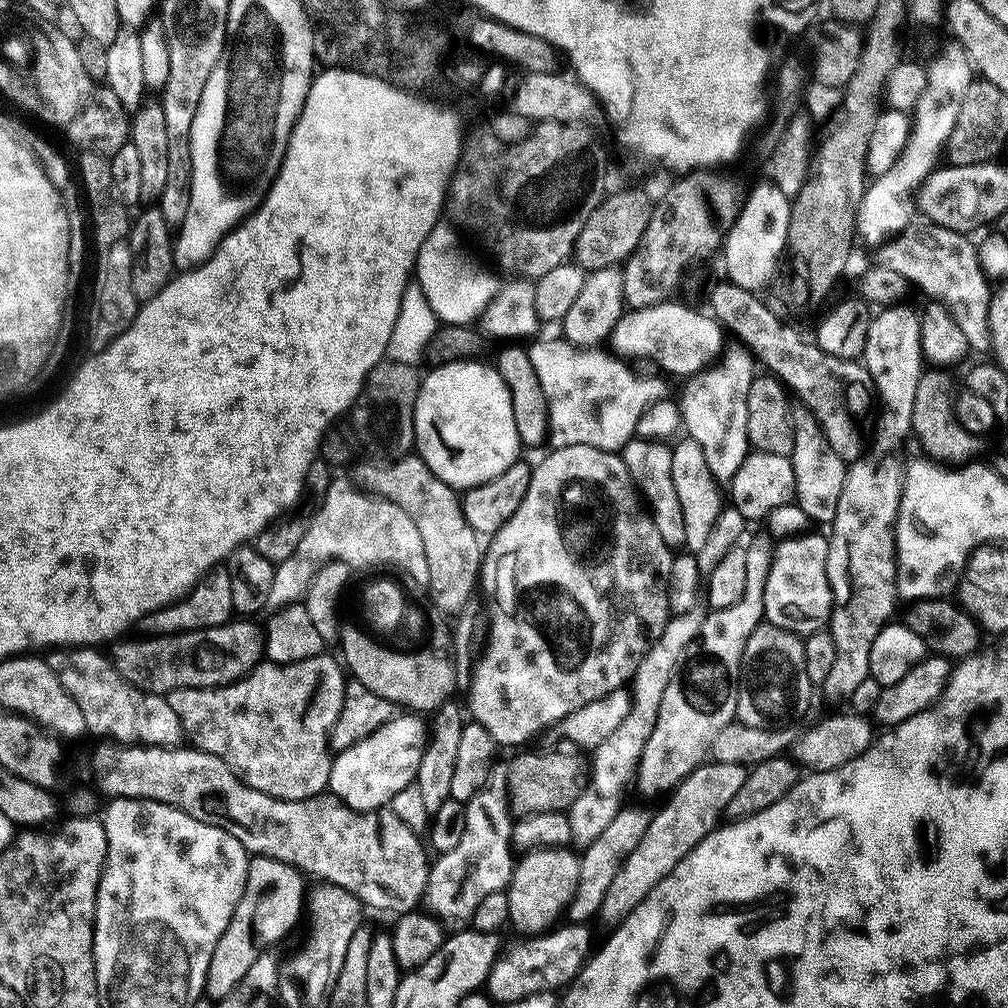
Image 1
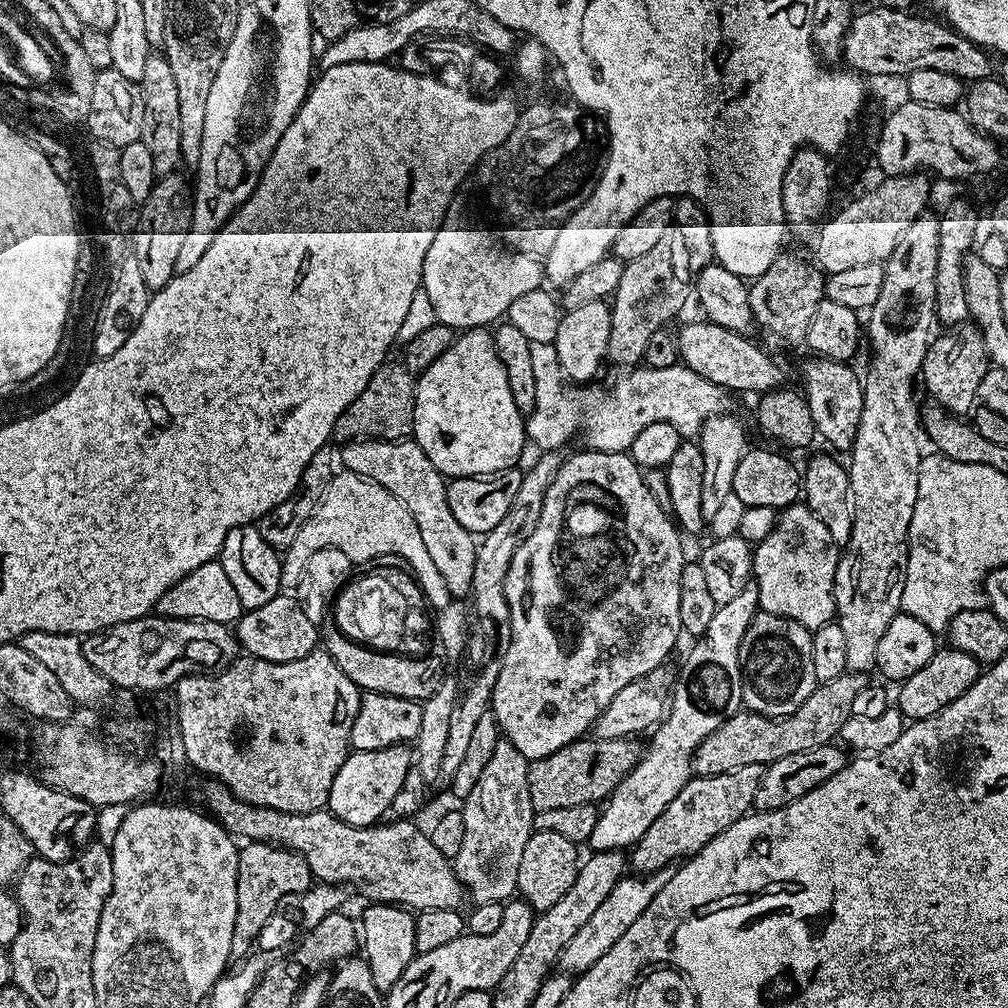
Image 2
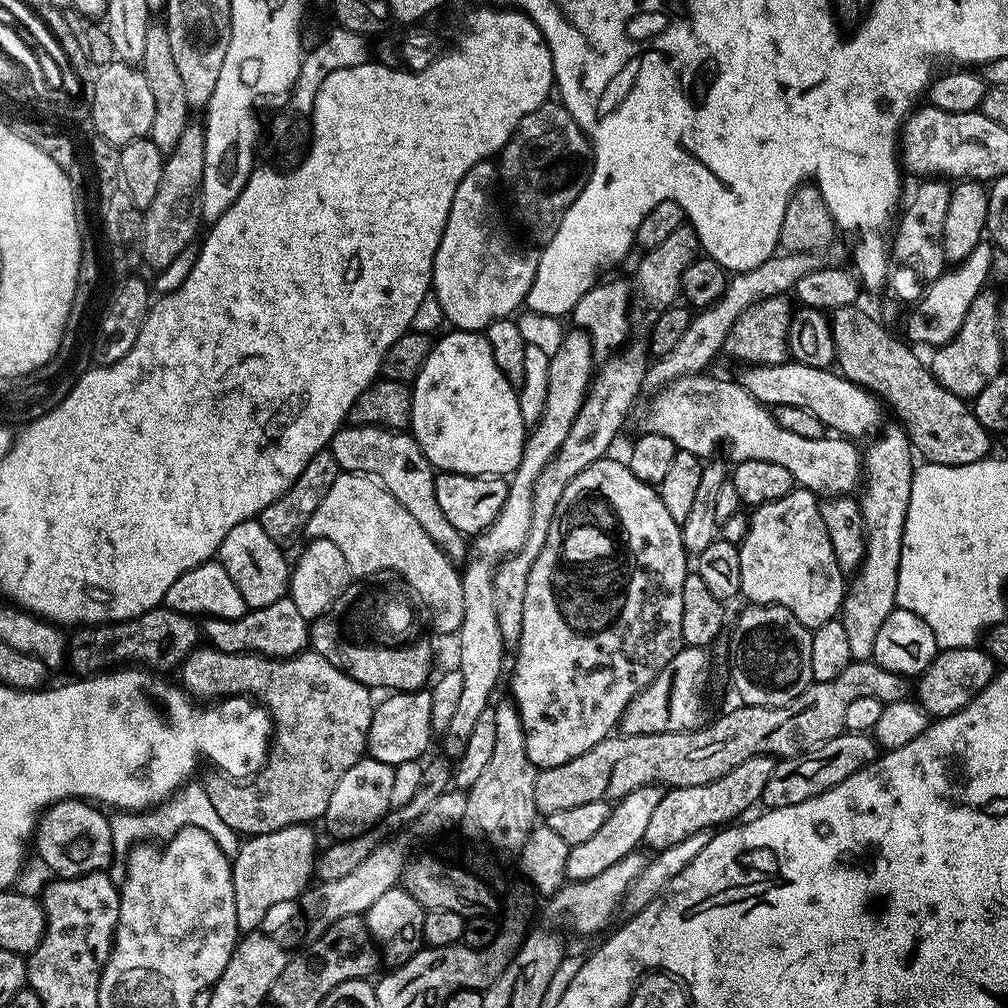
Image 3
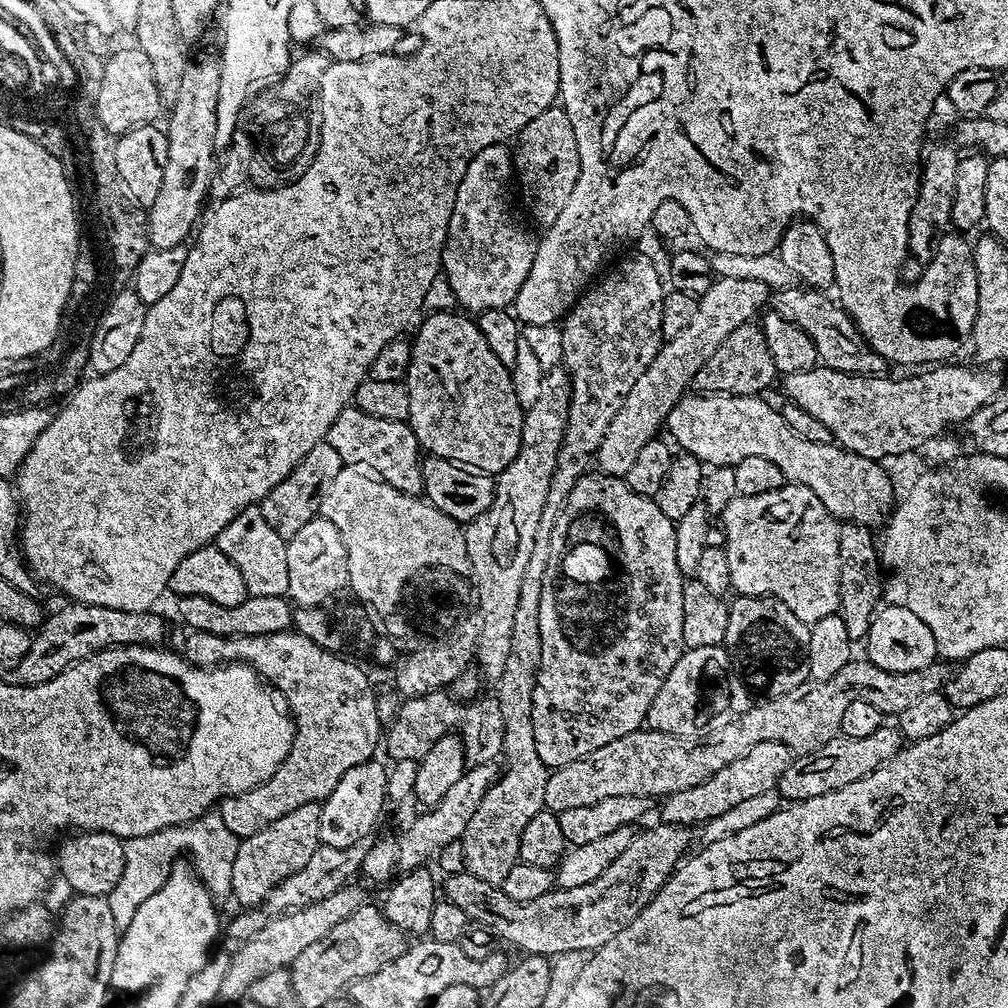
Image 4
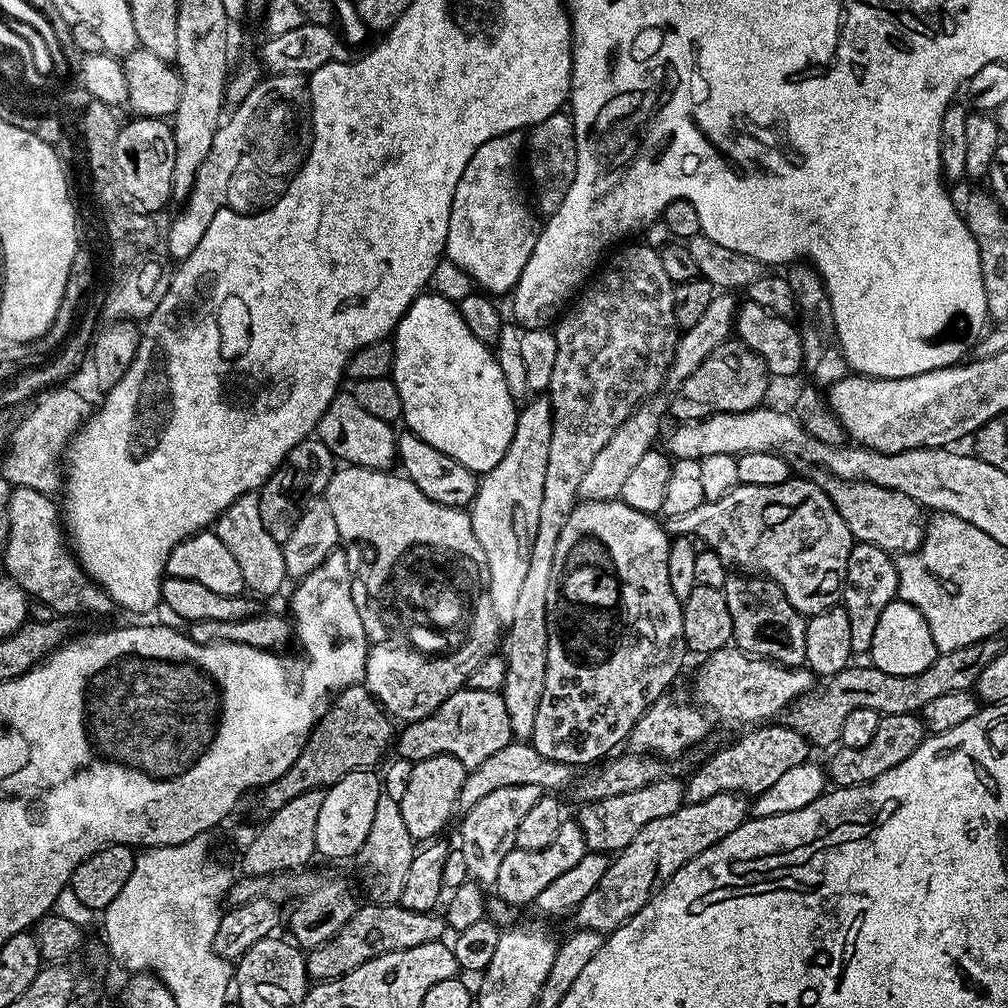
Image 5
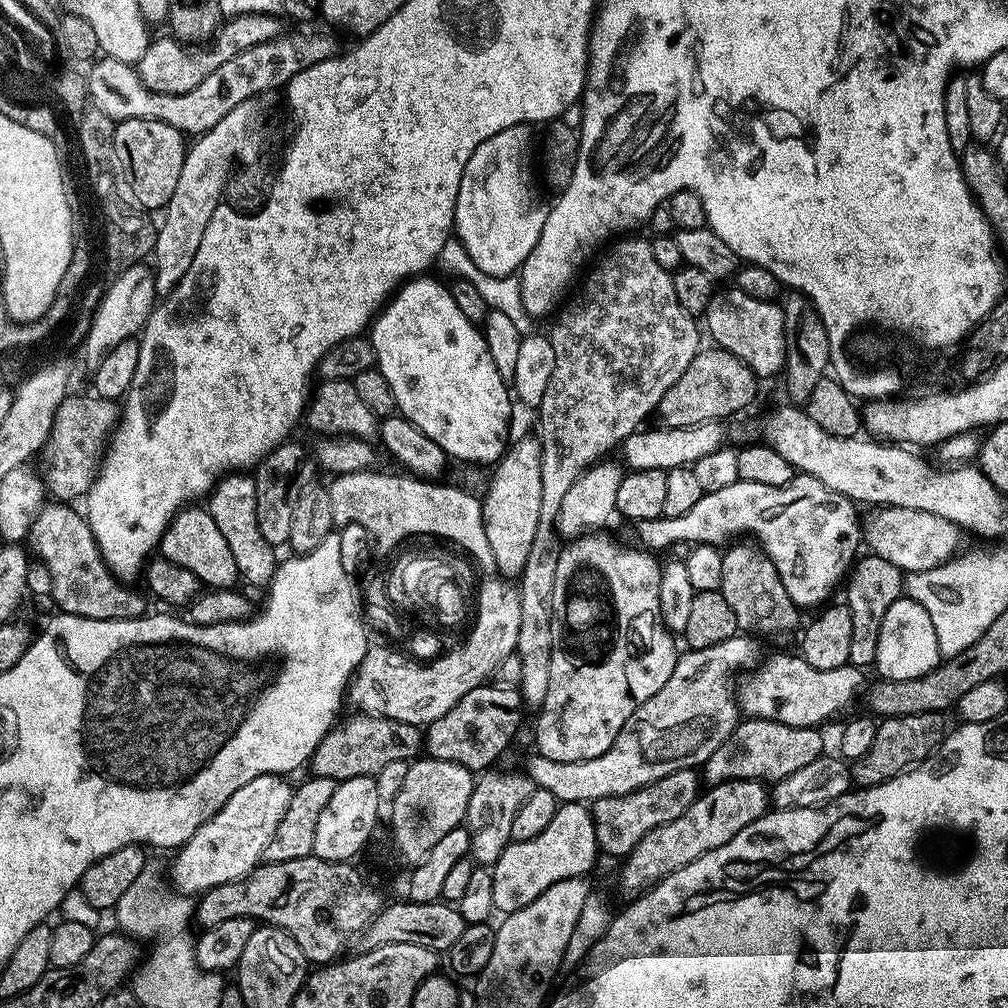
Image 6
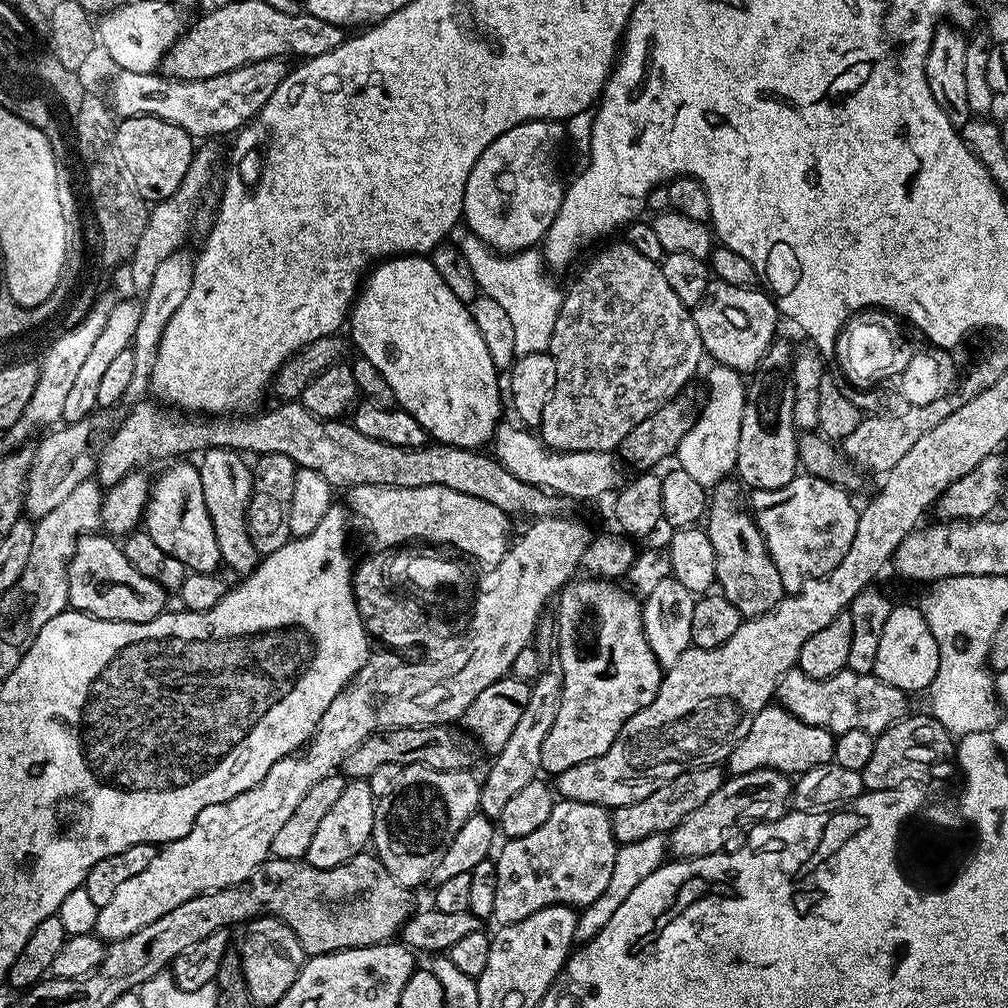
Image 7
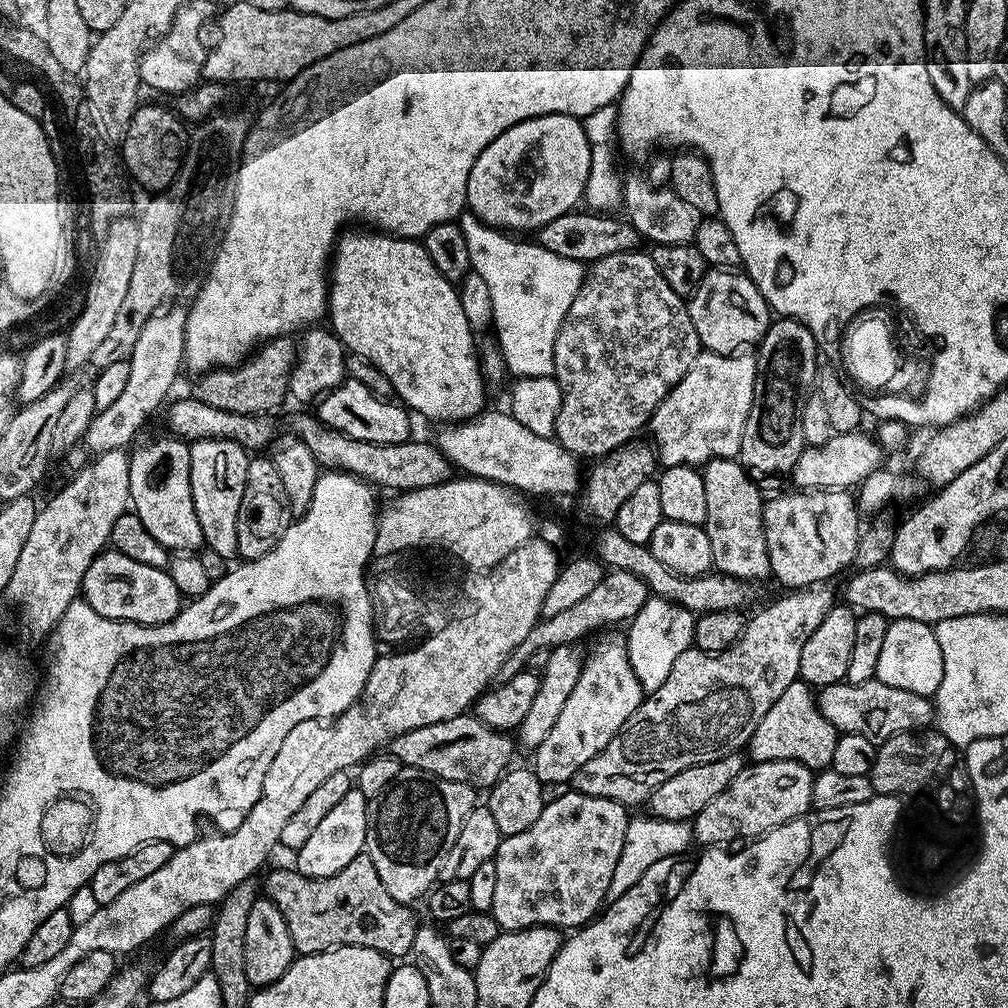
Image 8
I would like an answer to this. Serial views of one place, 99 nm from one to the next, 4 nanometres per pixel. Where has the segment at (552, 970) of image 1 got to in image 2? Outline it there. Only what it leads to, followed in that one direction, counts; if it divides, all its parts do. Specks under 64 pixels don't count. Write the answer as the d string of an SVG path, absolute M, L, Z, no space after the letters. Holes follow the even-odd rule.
M666 867L656 872L628 874L621 878L614 890L610 890L606 902L594 910L590 922L586 922L586 926L582 926L582 930L578 930L570 942L566 942L558 961L559 971L564 974L579 974L590 970L590 966L594 966L594 962L598 962L598 958L602 958L602 954L606 954L606 950L610 950L610 946L614 946L614 942L618 942L618 938L622 938L622 934L626 934L634 922L638 922L642 910L654 902L654 894L658 894L658 890L670 882L672 873L673 869Z

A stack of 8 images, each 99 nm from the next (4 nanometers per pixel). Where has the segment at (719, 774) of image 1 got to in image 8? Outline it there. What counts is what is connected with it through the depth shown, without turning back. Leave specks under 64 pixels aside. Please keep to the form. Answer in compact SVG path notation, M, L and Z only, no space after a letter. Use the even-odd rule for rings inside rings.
M798 678L786 686L770 710L762 714L762 722L758 722L754 734L748 740L746 752L749 757L752 755L751 759L755 762L793 760L813 770L824 770L834 758L837 735L836 727L822 718L822 710L816 705L813 689Z

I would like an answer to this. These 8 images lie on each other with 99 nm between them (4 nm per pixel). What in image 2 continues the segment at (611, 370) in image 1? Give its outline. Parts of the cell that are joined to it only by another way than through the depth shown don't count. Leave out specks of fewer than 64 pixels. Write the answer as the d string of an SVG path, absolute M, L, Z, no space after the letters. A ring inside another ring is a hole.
M532 344L530 346L530 362L534 366L534 410L526 418L526 436L540 447L541 453L555 452L563 449L563 444L571 442L575 436L581 436L589 449L597 452L628 452L634 438L650 422L670 422L674 430L682 438L699 437L704 423L712 416L719 416L728 404L729 389L720 388L714 382L702 378L702 374L694 374L694 370L677 362L674 366L666 366L666 370L654 370L637 366L625 371L621 380L616 380L612 388L603 388L600 382L592 382L587 386L573 386L566 382L566 377L560 370L556 347L551 344Z

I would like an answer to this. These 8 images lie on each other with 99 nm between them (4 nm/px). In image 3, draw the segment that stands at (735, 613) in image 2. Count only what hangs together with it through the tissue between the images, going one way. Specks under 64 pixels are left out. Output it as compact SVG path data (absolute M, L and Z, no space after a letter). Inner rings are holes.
M647 784L615 801L612 804L610 818L606 818L606 823L587 842L569 847L566 858L567 879L574 881L594 878L602 874L602 870L614 866L614 862L626 858L626 854L637 851L644 844L646 825L650 823L650 817L654 815L658 802L662 802L664 793L663 787Z

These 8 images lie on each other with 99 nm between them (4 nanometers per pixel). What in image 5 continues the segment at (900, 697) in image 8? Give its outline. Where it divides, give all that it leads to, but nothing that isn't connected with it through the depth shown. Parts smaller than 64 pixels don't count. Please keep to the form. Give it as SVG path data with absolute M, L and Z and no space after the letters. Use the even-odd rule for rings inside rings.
M735 646L705 655L703 660L704 665L697 670L696 681L692 684L696 691L695 703L705 709L713 708L724 720L748 724L744 726L760 726L775 721L795 700L807 696L818 684L817 677L807 666L787 668L784 664L773 664L771 660L750 656Z

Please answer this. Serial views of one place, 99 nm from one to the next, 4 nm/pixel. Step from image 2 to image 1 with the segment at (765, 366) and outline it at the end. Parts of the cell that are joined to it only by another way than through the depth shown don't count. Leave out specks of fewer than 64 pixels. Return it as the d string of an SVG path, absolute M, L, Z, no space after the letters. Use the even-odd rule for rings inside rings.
M676 303L655 304L625 311L612 330L611 351L621 358L645 356L658 362L665 373L673 372L681 378L703 372L723 350L725 329L707 311L699 312L696 308Z

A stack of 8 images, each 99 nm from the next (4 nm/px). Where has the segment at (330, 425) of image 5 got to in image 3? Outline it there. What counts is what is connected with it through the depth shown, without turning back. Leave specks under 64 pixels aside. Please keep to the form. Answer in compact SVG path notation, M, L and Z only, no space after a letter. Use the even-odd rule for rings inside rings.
M353 424L342 426L335 432L330 450L343 471L363 472L365 476L375 476L386 491L394 494L394 498L398 498L398 502L402 502L402 506L406 506L406 510L414 514L414 522L418 522L418 526L422 526L422 530L426 530L426 534L434 538L436 545L453 562L463 561L467 557L469 541L465 533L450 526L446 514L442 514L438 506L438 494L434 494L437 473L425 458L415 436L404 430L375 428L372 424Z

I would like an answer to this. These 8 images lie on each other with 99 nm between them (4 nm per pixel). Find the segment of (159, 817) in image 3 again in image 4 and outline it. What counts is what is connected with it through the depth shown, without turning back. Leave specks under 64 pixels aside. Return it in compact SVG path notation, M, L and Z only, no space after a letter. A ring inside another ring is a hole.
M205 814L190 824L179 824L173 828L158 830L154 834L127 837L124 840L126 866L122 870L122 878L118 878L118 886L114 886L114 890L110 890L106 898L110 906L110 914L114 914L117 928L123 930L126 926L130 926L130 918L134 918L134 910L139 904L146 902L150 894L154 894L163 886L166 878L172 873L174 865L183 857L180 856L183 852L192 855L191 867L213 897L231 897L230 874L234 854L238 854L240 842L241 837L226 830L219 814Z

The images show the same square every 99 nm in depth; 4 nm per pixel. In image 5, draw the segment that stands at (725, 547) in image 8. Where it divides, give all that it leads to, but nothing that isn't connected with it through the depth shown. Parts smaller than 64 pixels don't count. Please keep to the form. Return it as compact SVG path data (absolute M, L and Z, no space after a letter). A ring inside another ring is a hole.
M732 574L722 589L726 606L730 606L732 639L735 647L750 656L799 668L806 658L806 626L808 620L786 598L774 581L760 574Z

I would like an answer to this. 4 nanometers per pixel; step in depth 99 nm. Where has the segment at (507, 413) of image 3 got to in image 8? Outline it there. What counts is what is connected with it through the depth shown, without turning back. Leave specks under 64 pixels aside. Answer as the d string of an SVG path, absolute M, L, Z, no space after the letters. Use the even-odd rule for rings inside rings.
M379 230L345 231L337 239L330 260L326 316L329 321L332 319L331 331L342 341L345 349L351 355L365 356L378 366L378 370L390 378L393 393L401 396L403 407L417 417L425 416L439 422L463 422L473 420L485 411L486 377L478 348L476 352L477 337L470 322L466 322L459 291L453 281L438 274L438 266L430 262L430 254L426 254L419 239L405 240L403 236L390 236Z

